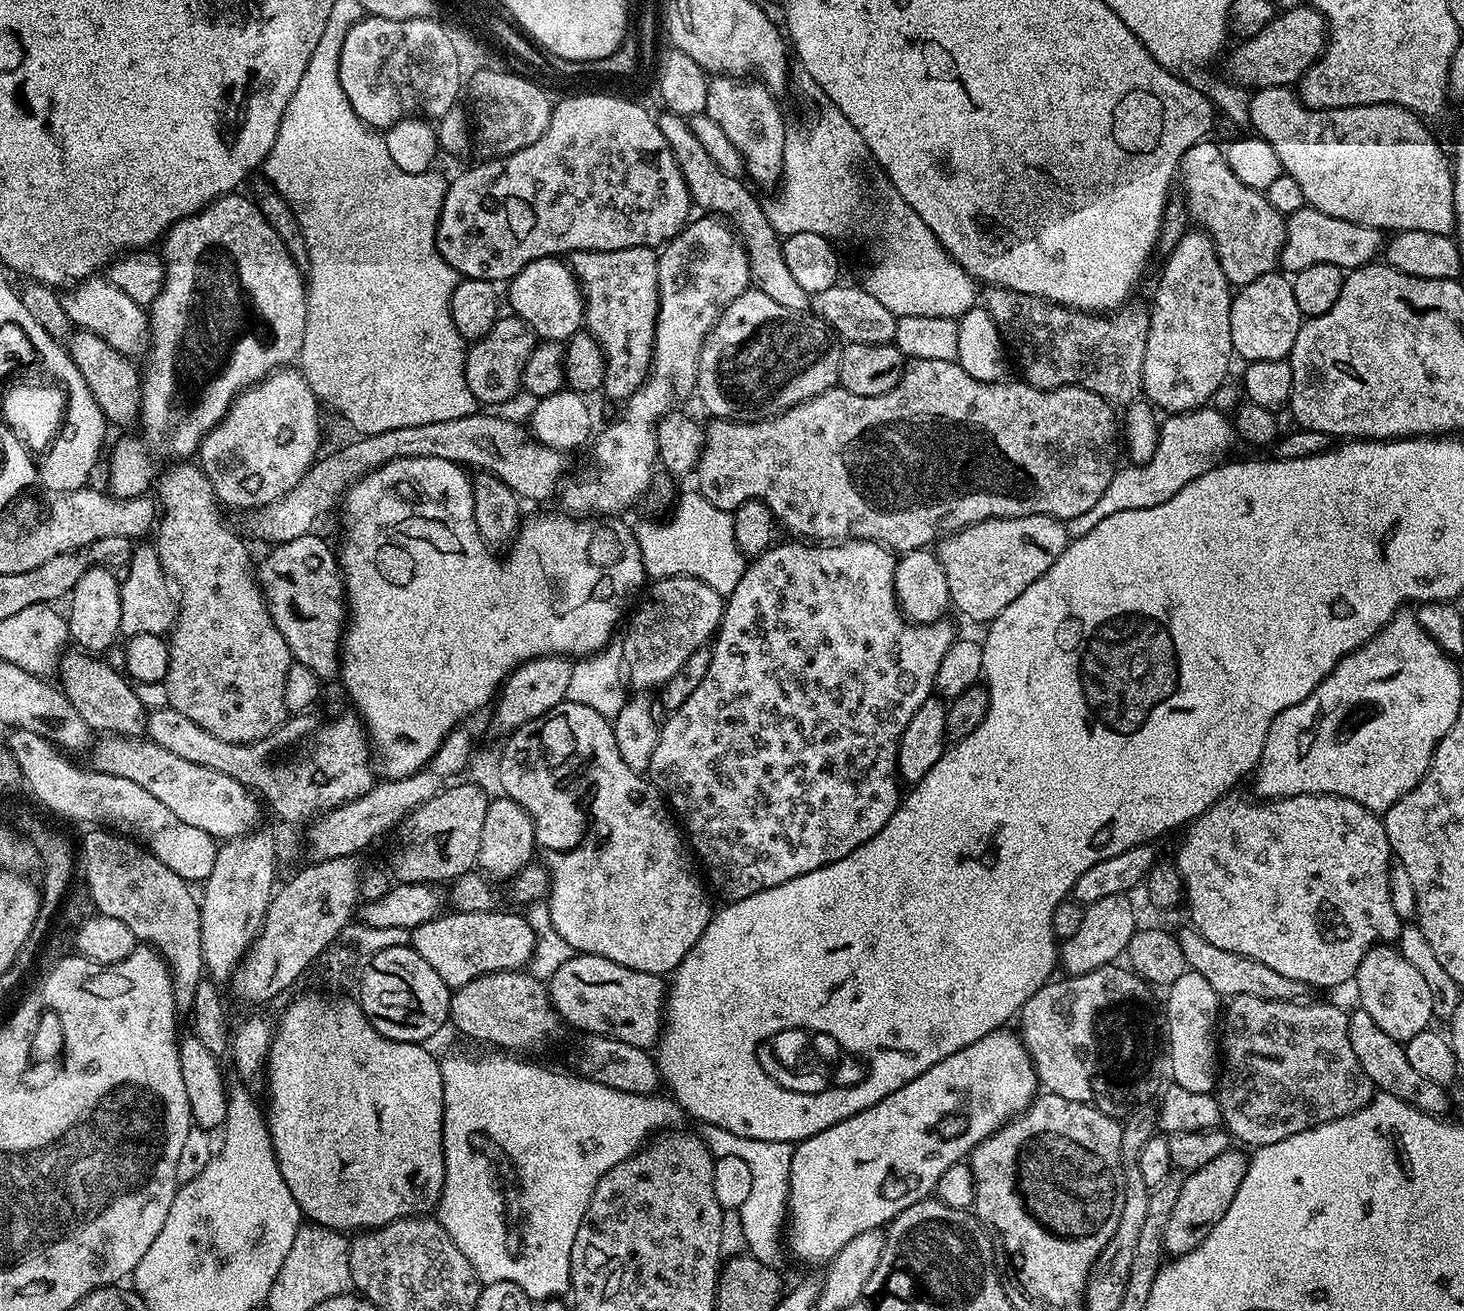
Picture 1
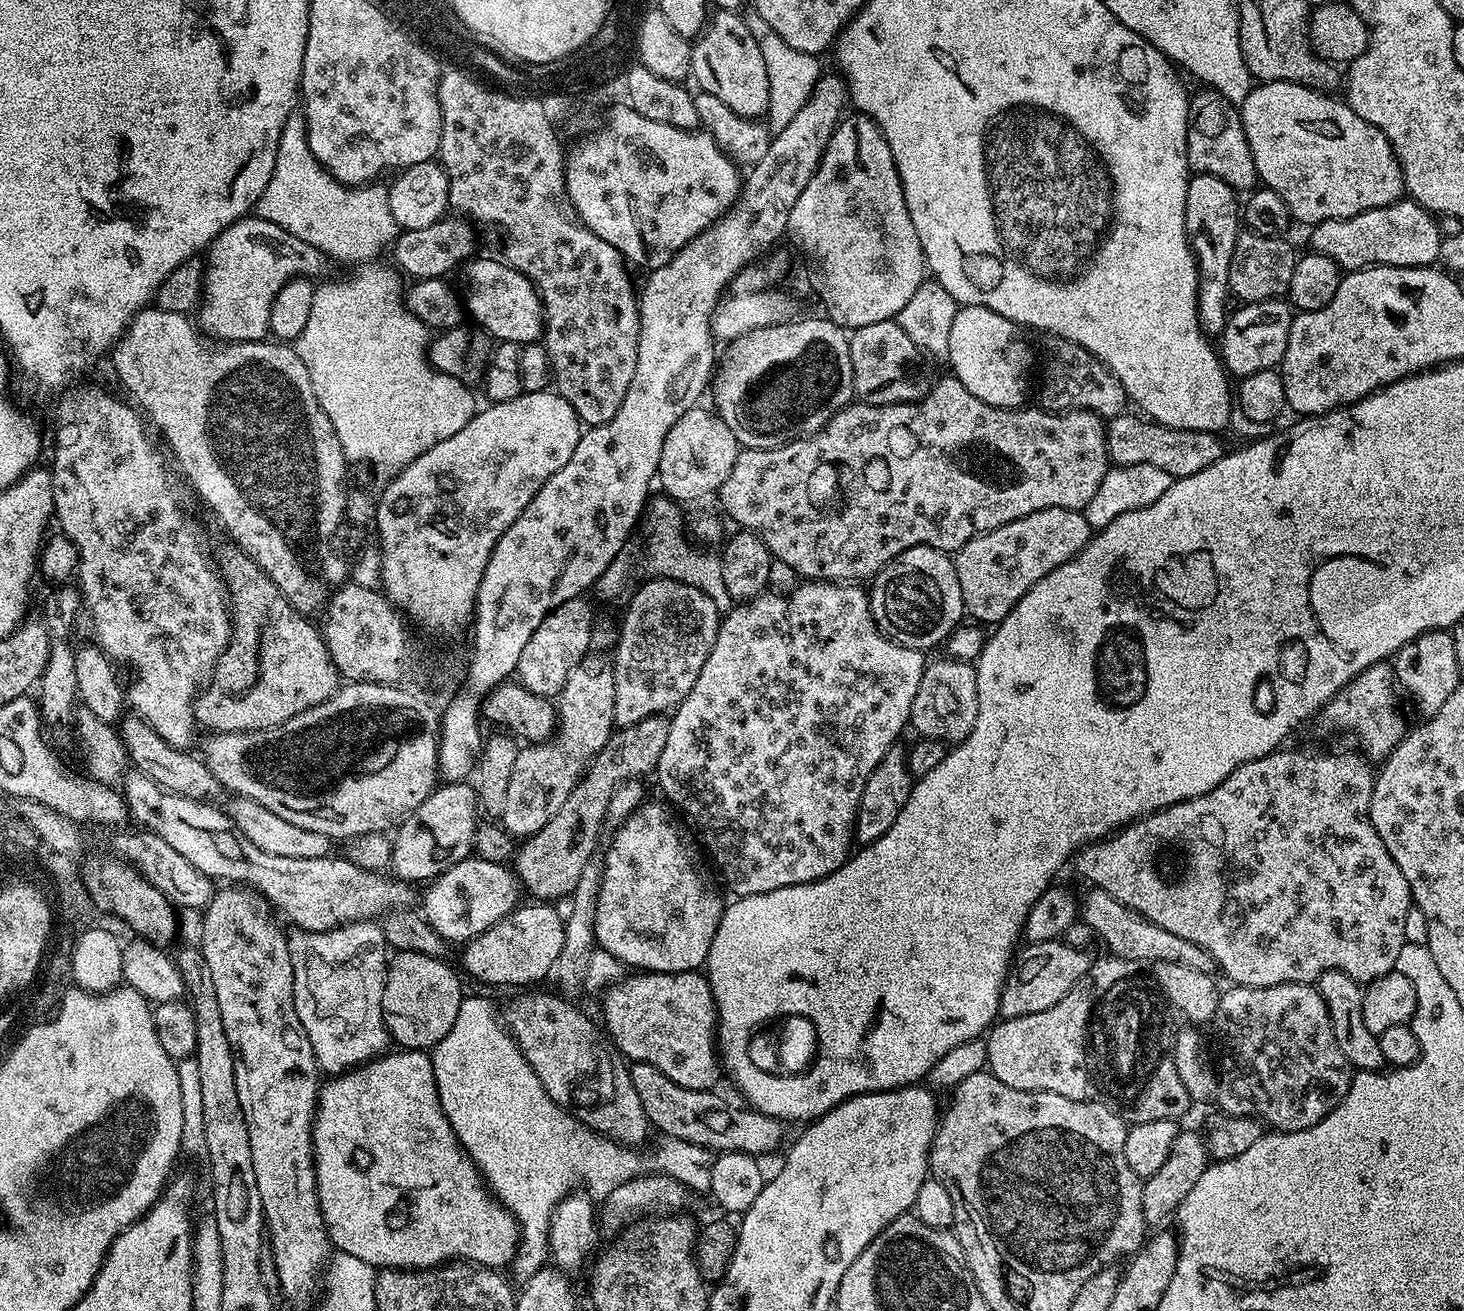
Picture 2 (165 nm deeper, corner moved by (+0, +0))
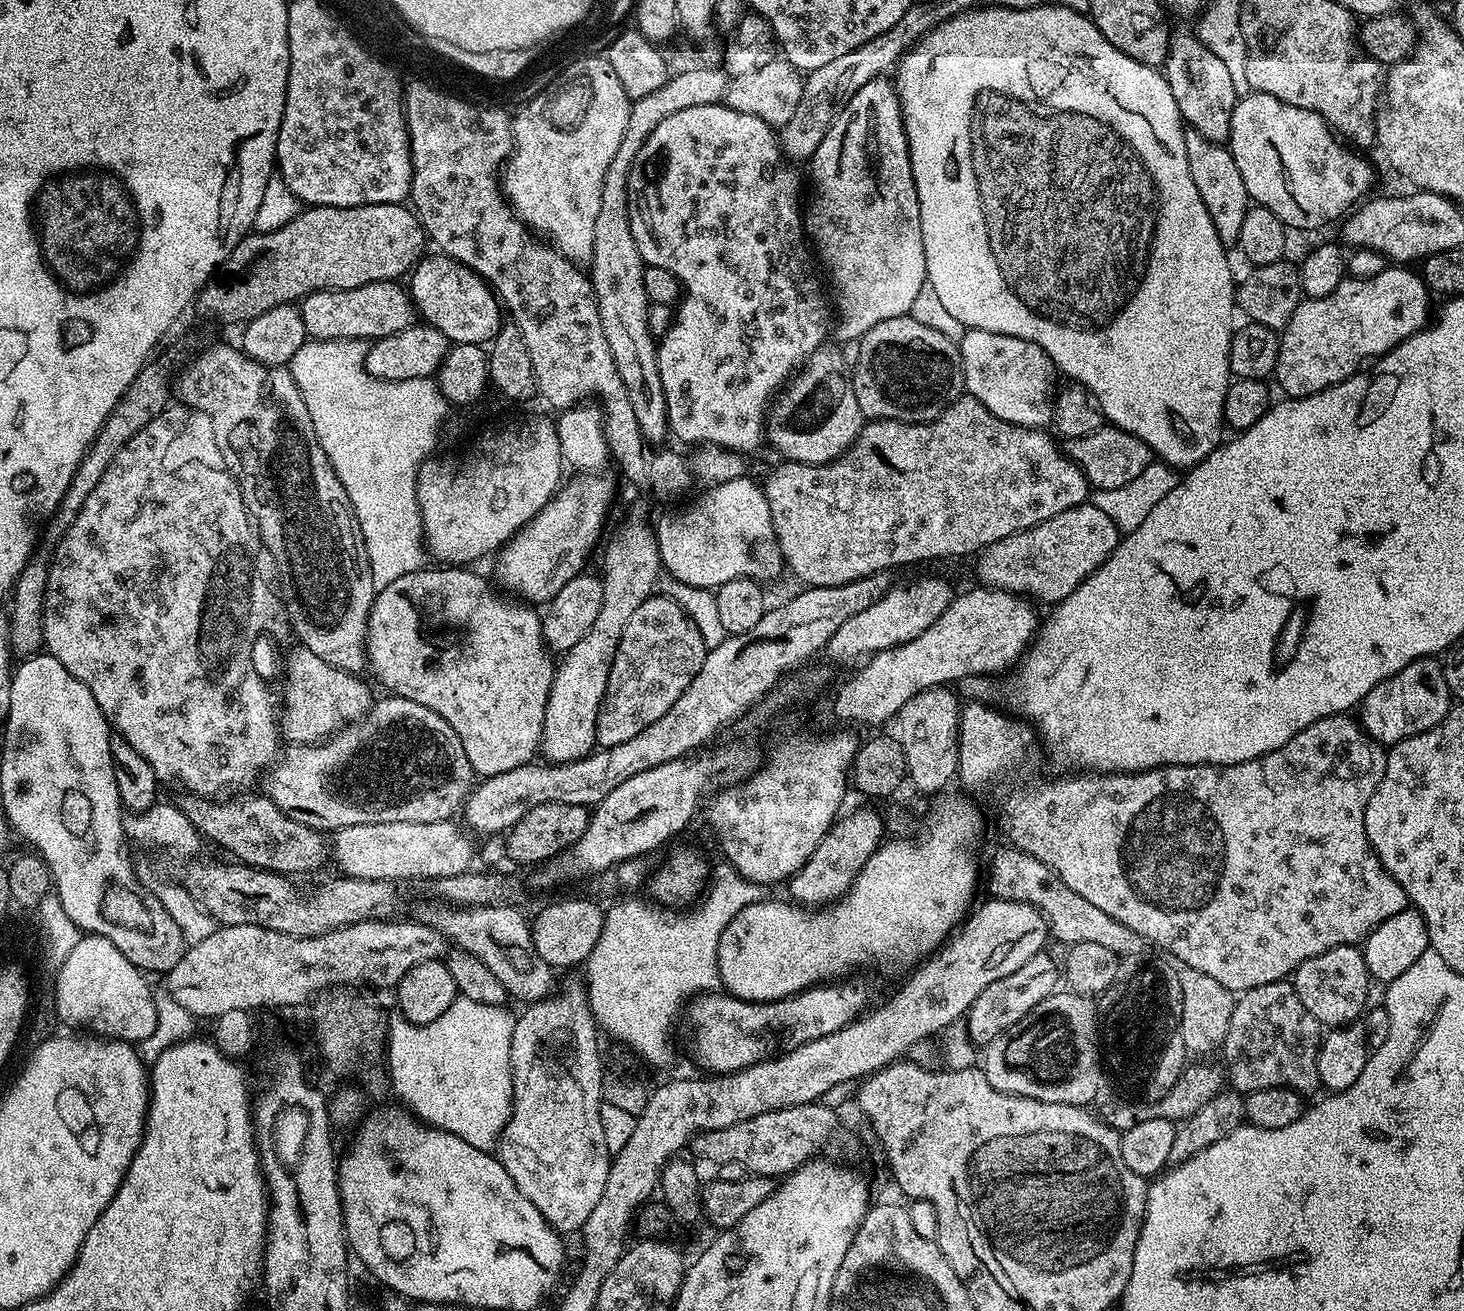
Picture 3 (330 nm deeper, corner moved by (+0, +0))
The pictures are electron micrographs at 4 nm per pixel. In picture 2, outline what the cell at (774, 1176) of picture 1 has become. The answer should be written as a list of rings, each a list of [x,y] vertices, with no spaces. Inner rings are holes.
[[[465,995],[461,999],[458,1018],[454,1018],[450,1034],[446,1034],[446,1038],[431,1049],[430,1055],[440,1105],[458,1142],[475,1162],[488,1191],[499,1200],[500,1207],[520,1223],[520,1244],[516,1247],[516,1256],[510,1268],[521,1276],[521,1281],[528,1281],[539,1268],[549,1263],[548,1231],[554,1210],[565,1196],[581,1186],[587,1195],[602,1202],[610,1190],[618,1190],[618,1186],[634,1178],[663,1174],[672,1176],[693,1193],[708,1192],[714,1156],[707,1148],[665,1135],[659,1137],[657,1144],[649,1143],[641,1148],[619,1144],[593,1132],[571,1112],[554,1103],[546,1094],[542,1082],[538,1082],[520,1048],[508,1035],[497,1013],[496,1016],[492,1013],[492,1004],[484,996]]]

